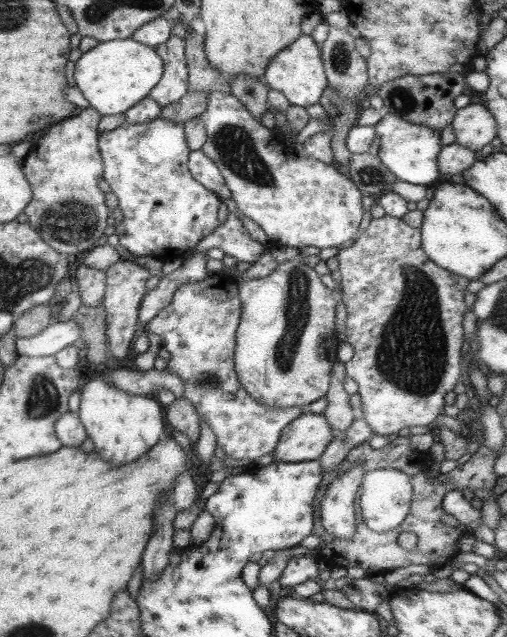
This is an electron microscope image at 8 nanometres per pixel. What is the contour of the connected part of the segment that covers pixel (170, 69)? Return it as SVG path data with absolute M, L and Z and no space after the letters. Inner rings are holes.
M181 17L169 20L171 36L154 49L162 58L164 71L159 82L148 94L162 108L185 96L188 90L188 68L186 59L187 27L181 22Z

